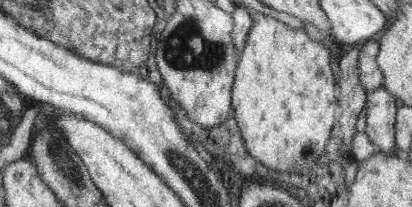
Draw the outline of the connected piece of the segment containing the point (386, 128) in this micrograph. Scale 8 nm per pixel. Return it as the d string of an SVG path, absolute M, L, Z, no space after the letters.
M385 87L372 91L366 107L365 133L376 147L376 153L392 155L395 149L395 97Z

